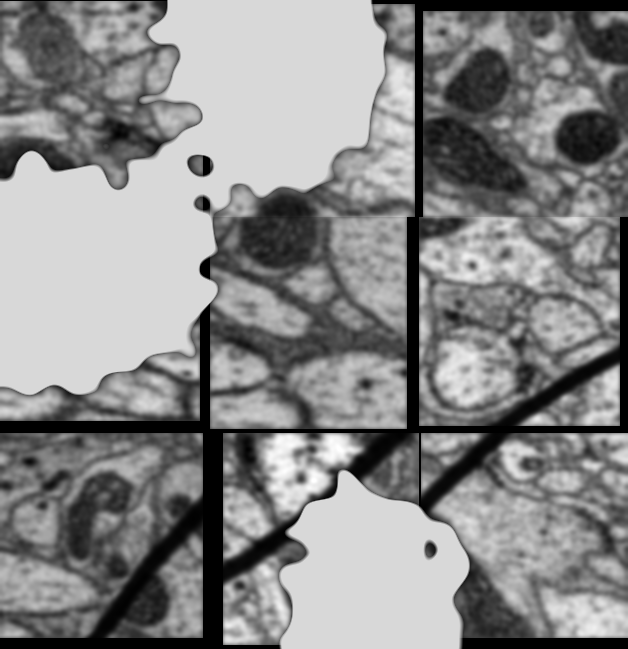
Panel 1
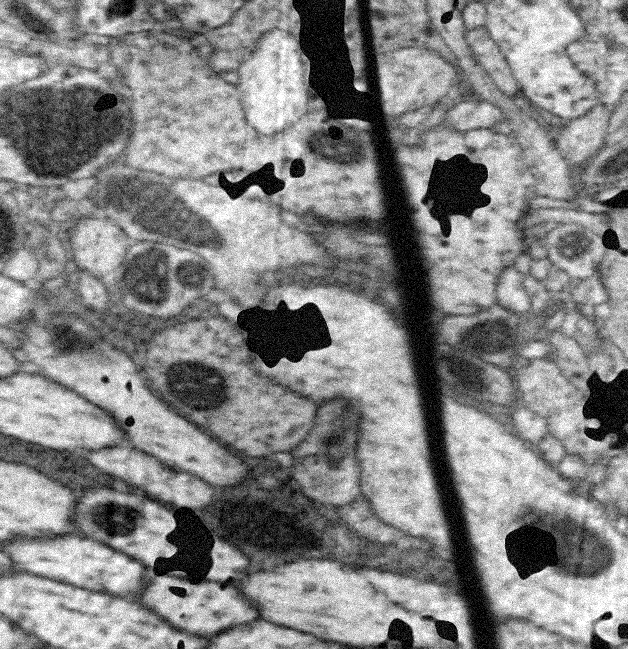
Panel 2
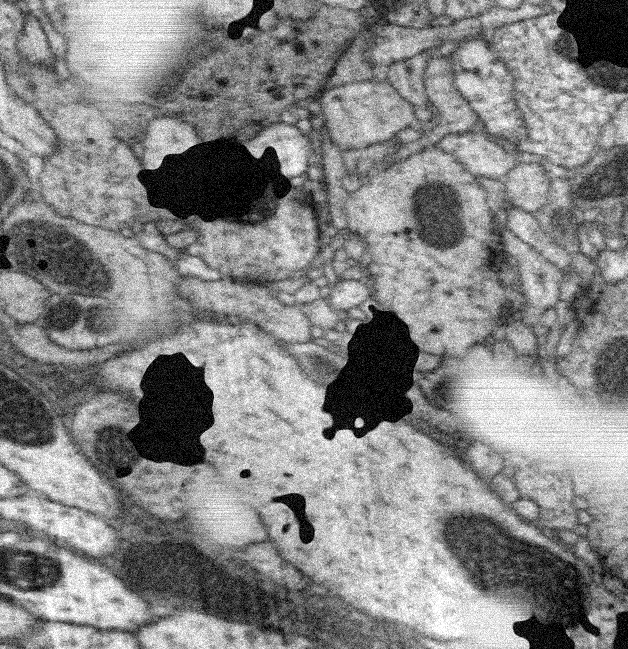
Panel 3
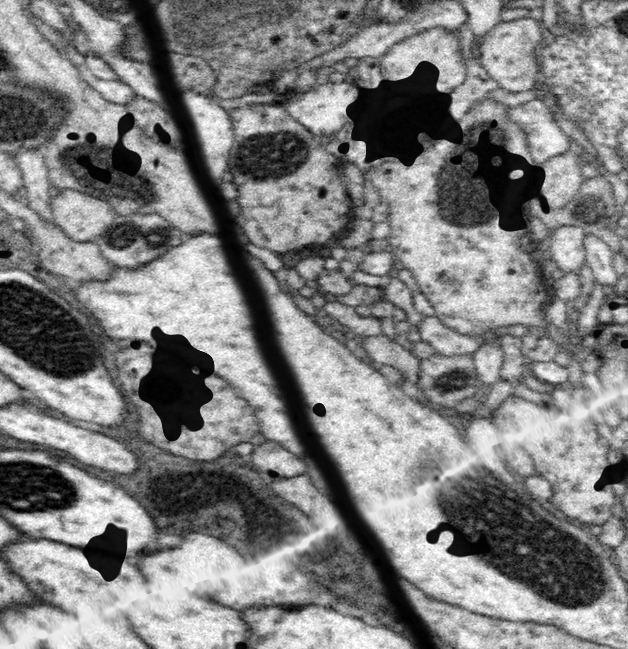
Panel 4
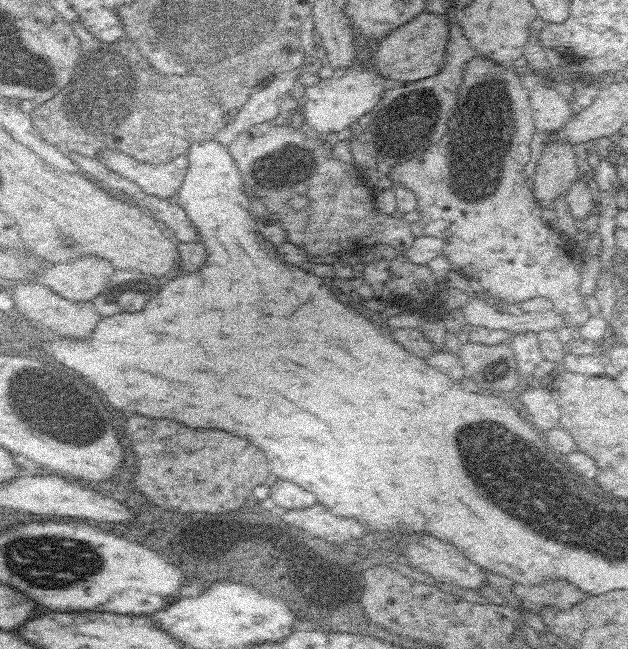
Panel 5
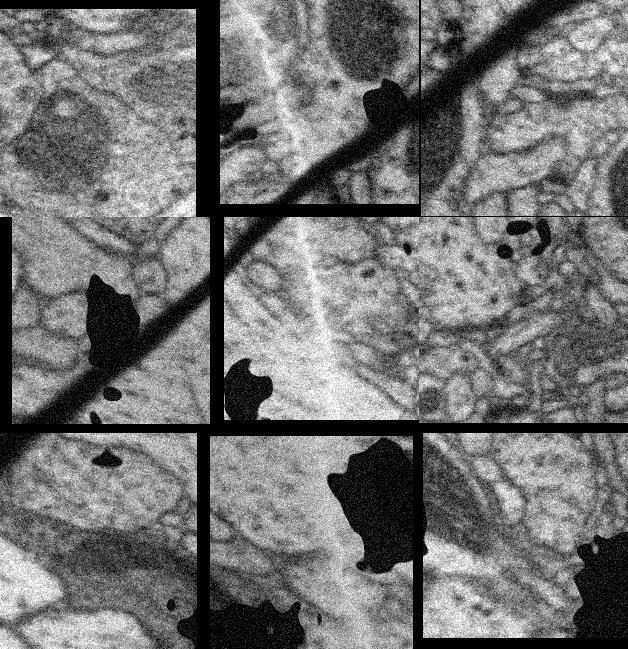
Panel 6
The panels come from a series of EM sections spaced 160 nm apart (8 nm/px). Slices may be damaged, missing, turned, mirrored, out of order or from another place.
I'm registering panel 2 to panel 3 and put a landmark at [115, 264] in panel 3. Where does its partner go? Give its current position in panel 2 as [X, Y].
[204, 210]

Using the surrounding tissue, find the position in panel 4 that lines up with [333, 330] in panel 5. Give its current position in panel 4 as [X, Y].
[285, 328]

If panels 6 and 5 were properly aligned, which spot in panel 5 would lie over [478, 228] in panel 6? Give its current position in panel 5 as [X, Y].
[538, 207]

